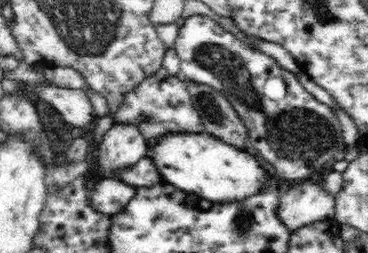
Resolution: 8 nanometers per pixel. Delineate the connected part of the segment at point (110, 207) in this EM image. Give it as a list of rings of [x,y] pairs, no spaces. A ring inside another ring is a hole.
[[[103,178],[91,187],[88,205],[99,213],[111,216],[133,199],[134,189],[117,178]]]

